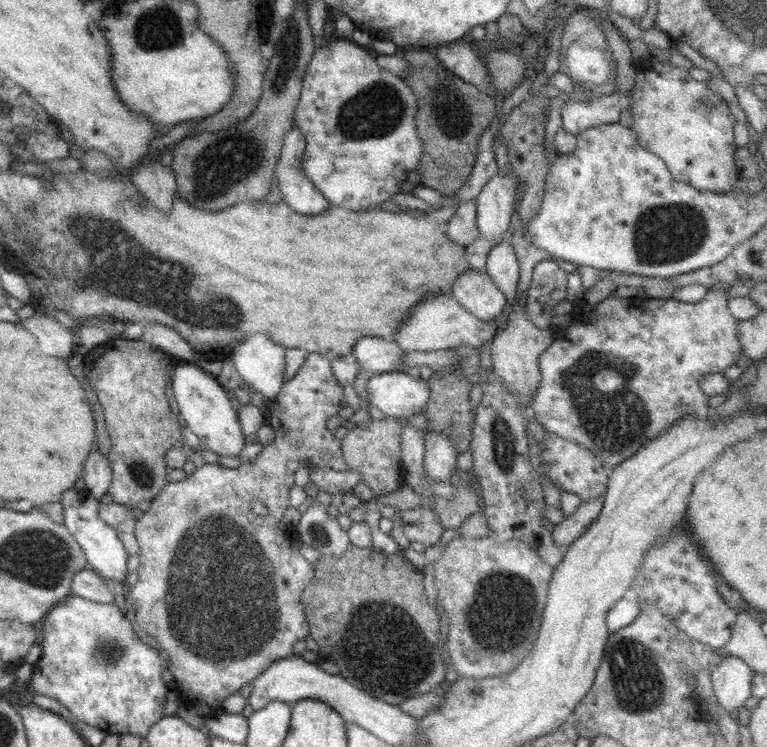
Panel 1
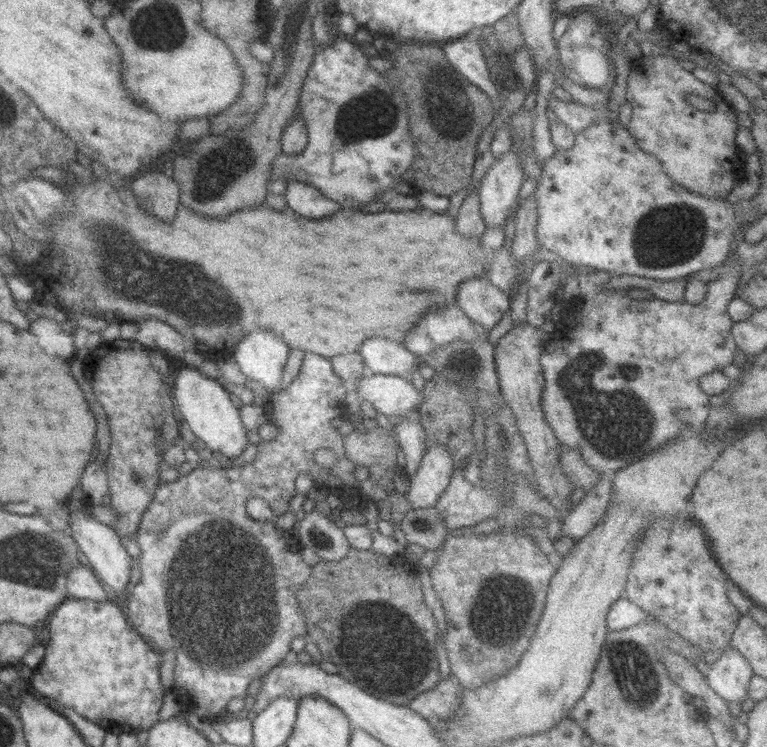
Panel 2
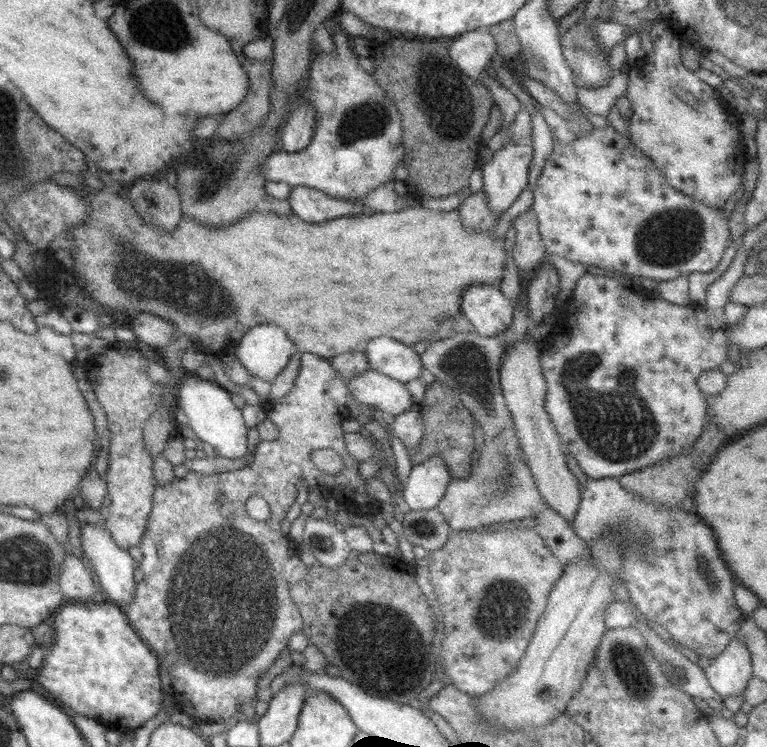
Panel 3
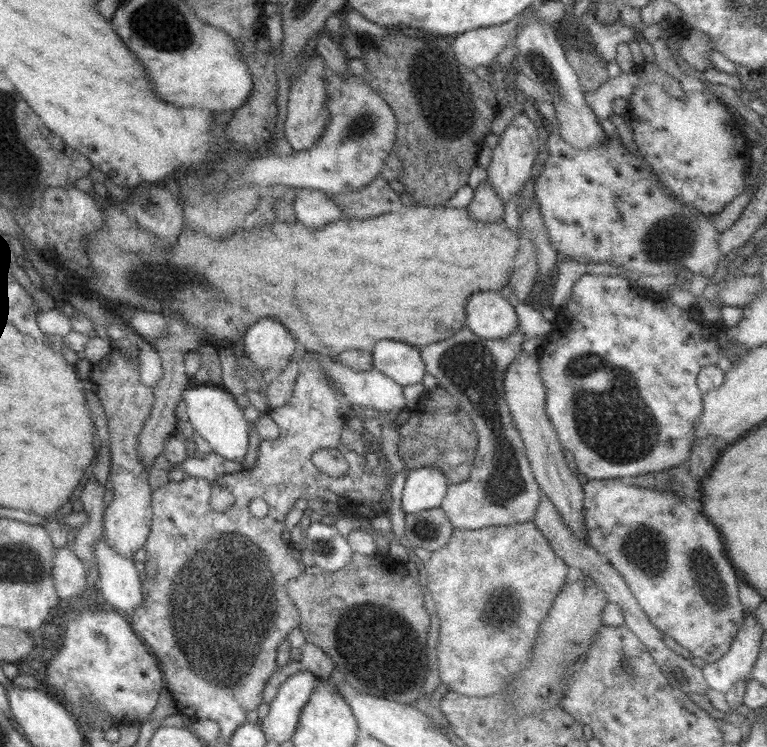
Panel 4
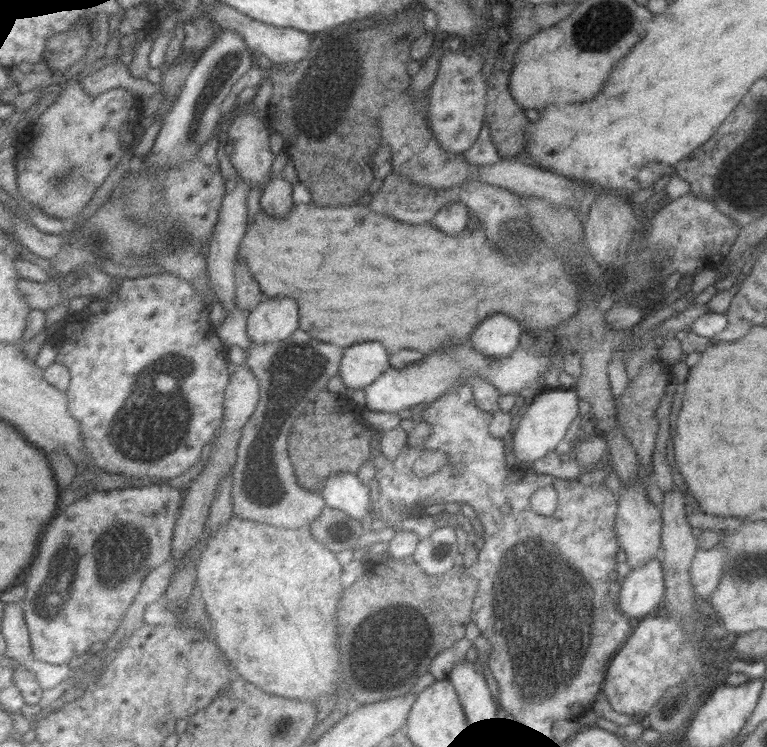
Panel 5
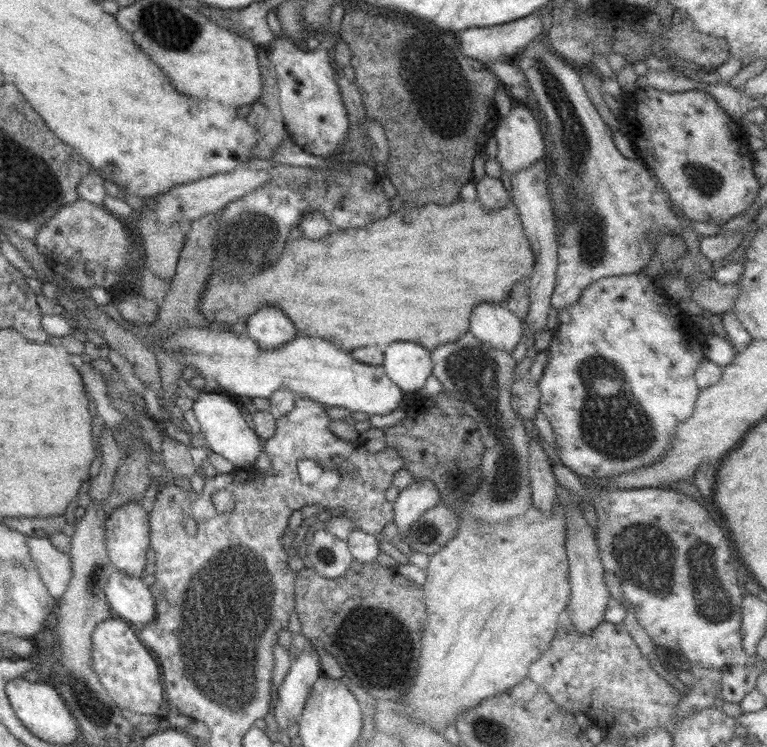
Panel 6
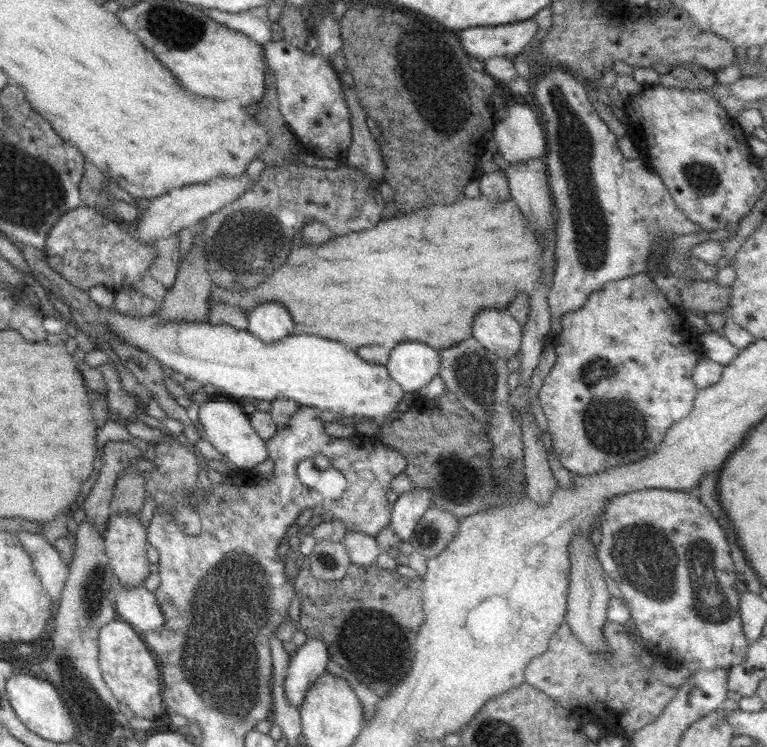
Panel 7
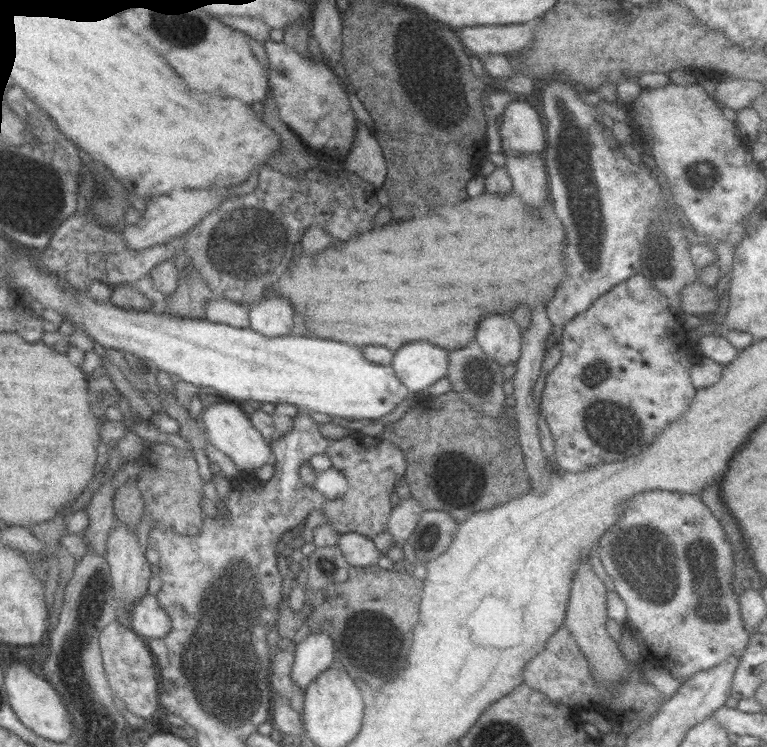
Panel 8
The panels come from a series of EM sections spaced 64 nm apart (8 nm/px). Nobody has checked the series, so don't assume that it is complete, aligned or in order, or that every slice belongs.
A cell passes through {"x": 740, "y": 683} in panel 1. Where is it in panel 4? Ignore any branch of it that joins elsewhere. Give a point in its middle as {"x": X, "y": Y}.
{"x": 737, "y": 665}

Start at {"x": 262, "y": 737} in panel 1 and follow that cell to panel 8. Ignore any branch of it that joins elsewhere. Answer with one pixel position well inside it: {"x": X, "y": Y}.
{"x": 315, "y": 653}

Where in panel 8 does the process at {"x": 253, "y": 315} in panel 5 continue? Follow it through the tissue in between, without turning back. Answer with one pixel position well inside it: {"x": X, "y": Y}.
{"x": 498, "y": 335}

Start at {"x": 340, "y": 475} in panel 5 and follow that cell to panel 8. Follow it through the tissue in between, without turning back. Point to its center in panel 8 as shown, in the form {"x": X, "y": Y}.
{"x": 406, "y": 513}

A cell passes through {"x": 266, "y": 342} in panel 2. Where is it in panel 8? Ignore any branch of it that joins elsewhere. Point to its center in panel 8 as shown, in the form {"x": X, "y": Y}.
{"x": 271, "y": 317}

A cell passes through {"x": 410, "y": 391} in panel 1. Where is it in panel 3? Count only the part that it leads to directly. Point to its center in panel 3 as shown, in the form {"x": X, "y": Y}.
{"x": 381, "y": 392}

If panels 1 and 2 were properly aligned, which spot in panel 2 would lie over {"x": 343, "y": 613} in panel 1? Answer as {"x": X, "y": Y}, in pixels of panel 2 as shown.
{"x": 343, "y": 613}

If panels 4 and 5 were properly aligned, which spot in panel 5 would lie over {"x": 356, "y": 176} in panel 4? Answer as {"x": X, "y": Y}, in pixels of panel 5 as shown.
{"x": 410, "y": 176}

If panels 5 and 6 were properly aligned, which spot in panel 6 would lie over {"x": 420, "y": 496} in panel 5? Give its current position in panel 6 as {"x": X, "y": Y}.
{"x": 346, "y": 496}

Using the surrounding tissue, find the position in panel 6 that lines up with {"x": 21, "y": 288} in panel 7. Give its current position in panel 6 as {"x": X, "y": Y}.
{"x": 21, "y": 288}

